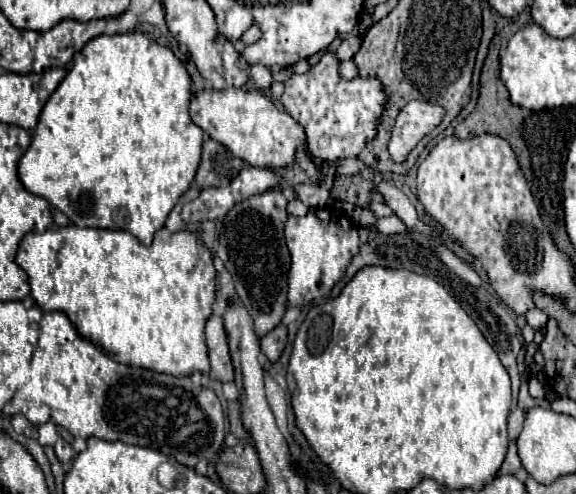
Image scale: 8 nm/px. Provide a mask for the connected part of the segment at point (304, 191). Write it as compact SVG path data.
M297 185L297 197L307 203L311 209L315 209L317 205L323 207L327 203L335 203L335 199L331 197L329 189L323 185Z

